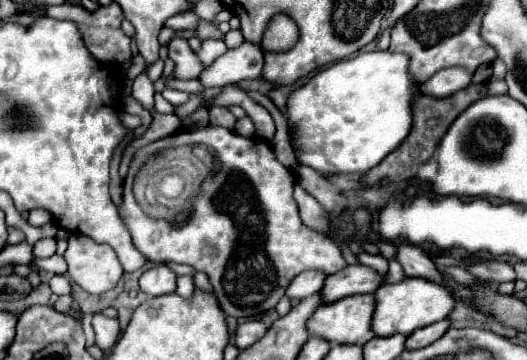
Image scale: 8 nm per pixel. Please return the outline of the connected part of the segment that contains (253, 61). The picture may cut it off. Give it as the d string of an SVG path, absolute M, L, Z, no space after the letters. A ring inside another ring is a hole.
M245 41L241 47L229 49L209 67L205 67L205 71L201 71L199 83L205 89L211 89L233 85L245 79L263 79L263 53L249 41Z

